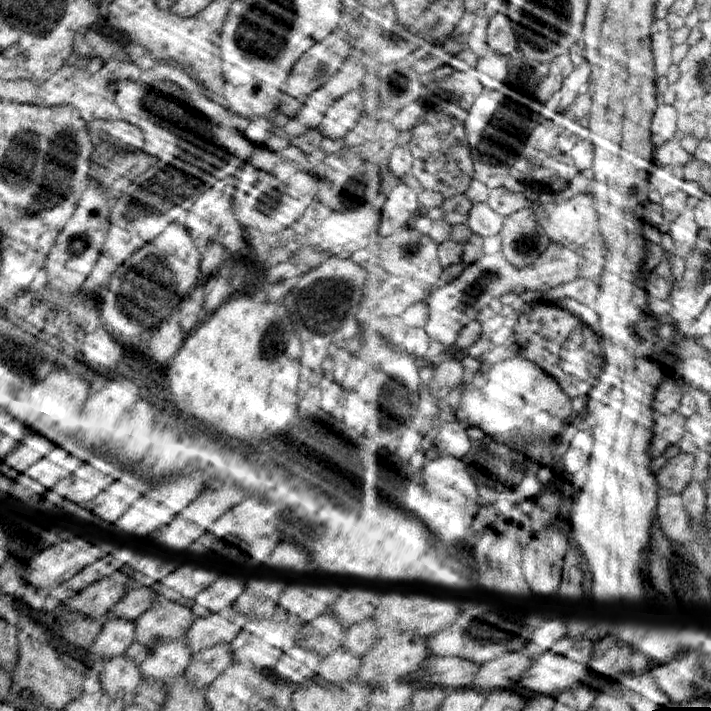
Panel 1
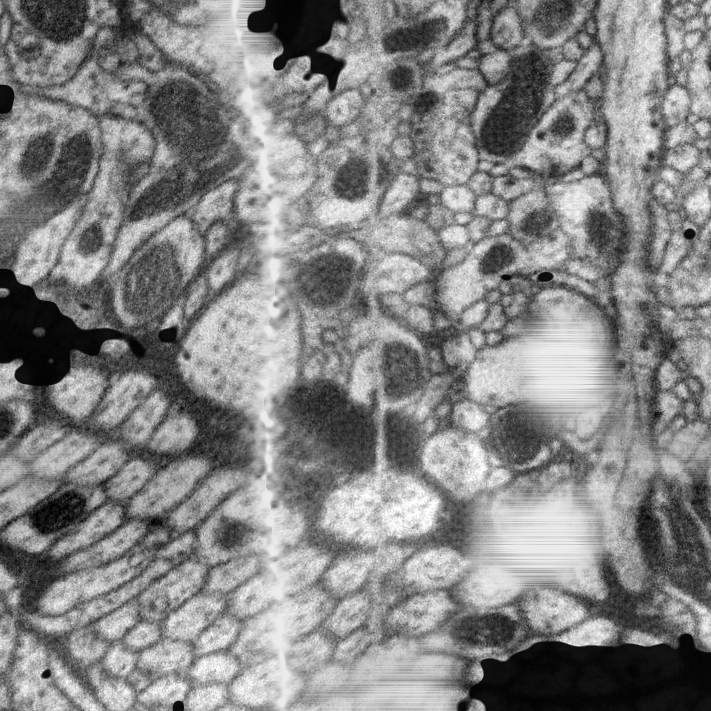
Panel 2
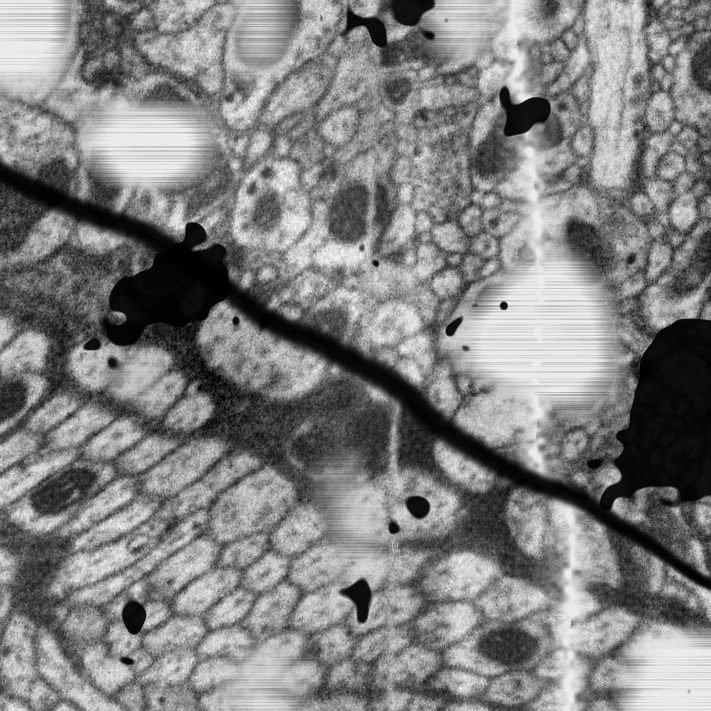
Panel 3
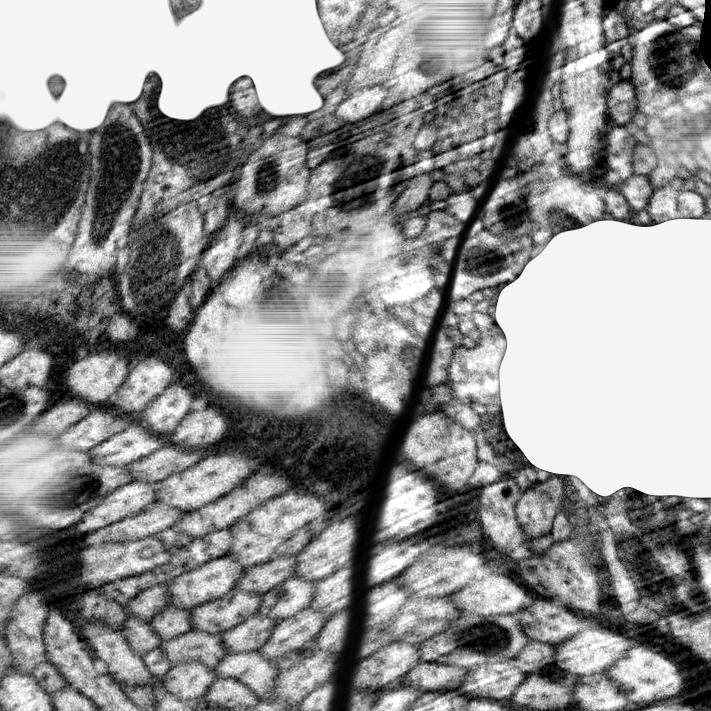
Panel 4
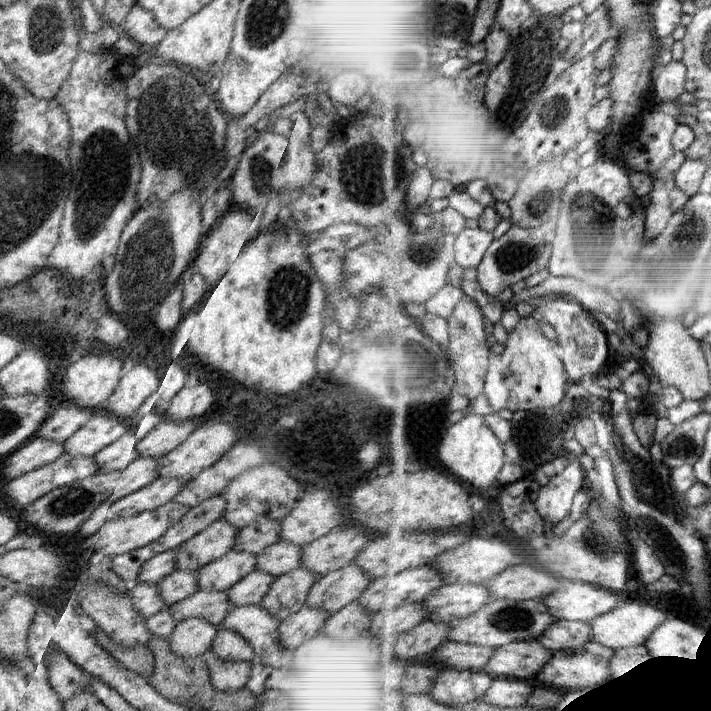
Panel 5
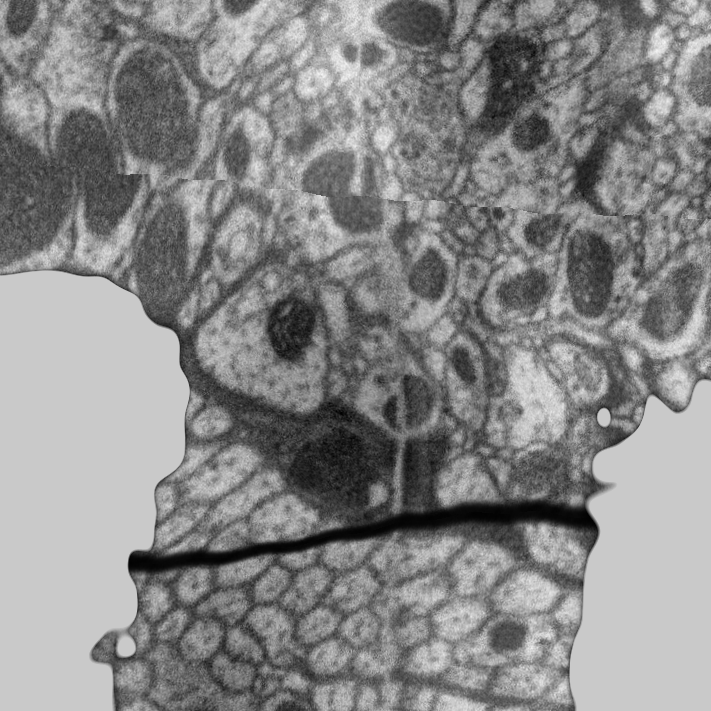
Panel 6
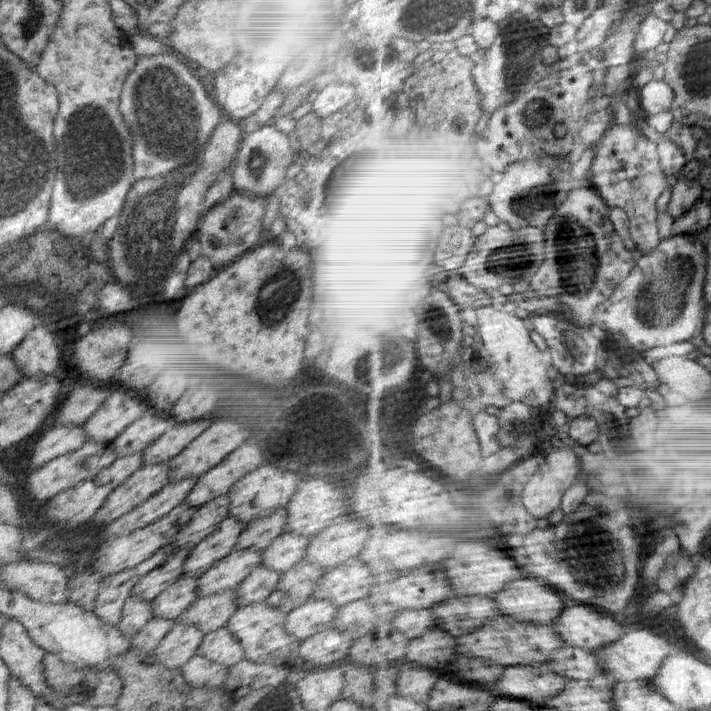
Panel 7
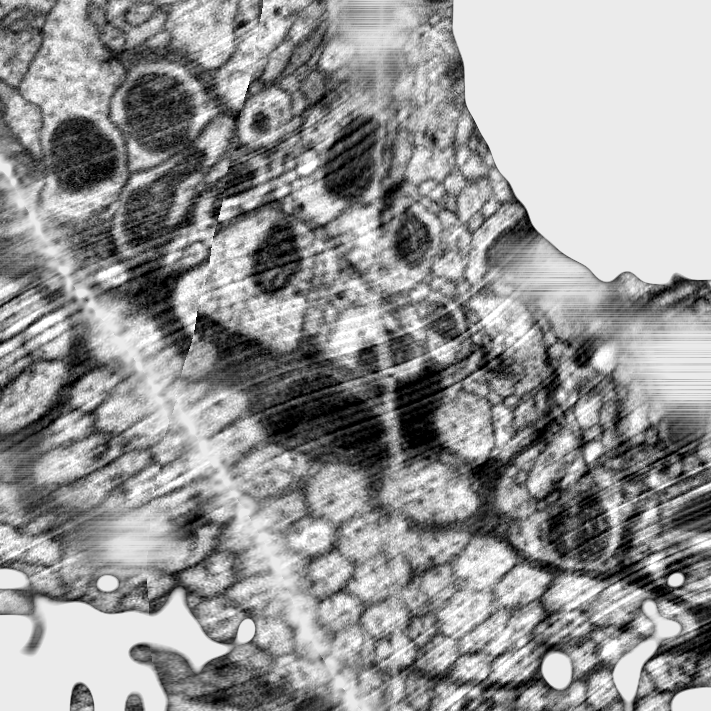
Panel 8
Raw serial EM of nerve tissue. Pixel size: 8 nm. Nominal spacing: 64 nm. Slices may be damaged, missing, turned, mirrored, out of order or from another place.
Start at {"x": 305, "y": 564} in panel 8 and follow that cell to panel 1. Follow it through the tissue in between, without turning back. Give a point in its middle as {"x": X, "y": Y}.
{"x": 228, "y": 588}

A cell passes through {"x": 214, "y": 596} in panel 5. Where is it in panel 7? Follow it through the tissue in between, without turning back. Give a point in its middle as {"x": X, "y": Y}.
{"x": 211, "y": 613}

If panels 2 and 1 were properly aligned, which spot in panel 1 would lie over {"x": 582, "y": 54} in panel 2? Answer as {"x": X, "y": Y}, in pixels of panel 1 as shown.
{"x": 569, "y": 65}

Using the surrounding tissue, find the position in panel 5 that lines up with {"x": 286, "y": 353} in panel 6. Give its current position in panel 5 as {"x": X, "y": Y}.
{"x": 278, "y": 317}

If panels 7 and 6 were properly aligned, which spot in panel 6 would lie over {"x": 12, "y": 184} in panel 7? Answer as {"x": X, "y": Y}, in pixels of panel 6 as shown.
{"x": 31, "y": 209}

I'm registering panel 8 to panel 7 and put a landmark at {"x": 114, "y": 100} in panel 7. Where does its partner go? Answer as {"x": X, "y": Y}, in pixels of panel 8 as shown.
{"x": 103, "y": 113}

